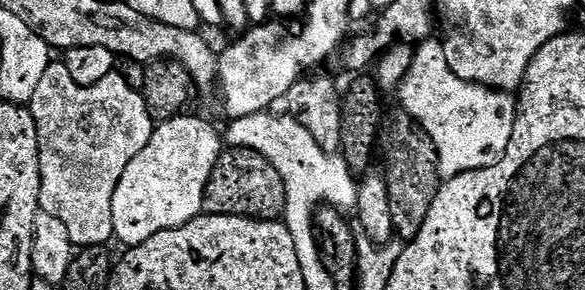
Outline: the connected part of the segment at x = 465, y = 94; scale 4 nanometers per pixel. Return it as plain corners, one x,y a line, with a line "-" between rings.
425,39
416,45
410,69
401,82
400,96
401,104
405,107
404,115
433,143
437,151
437,172
445,180
455,178
459,174
483,170
505,156
507,146
511,142
511,134
515,130
516,99
508,92
499,92
495,88
485,88
481,84
461,80
447,66
440,39

